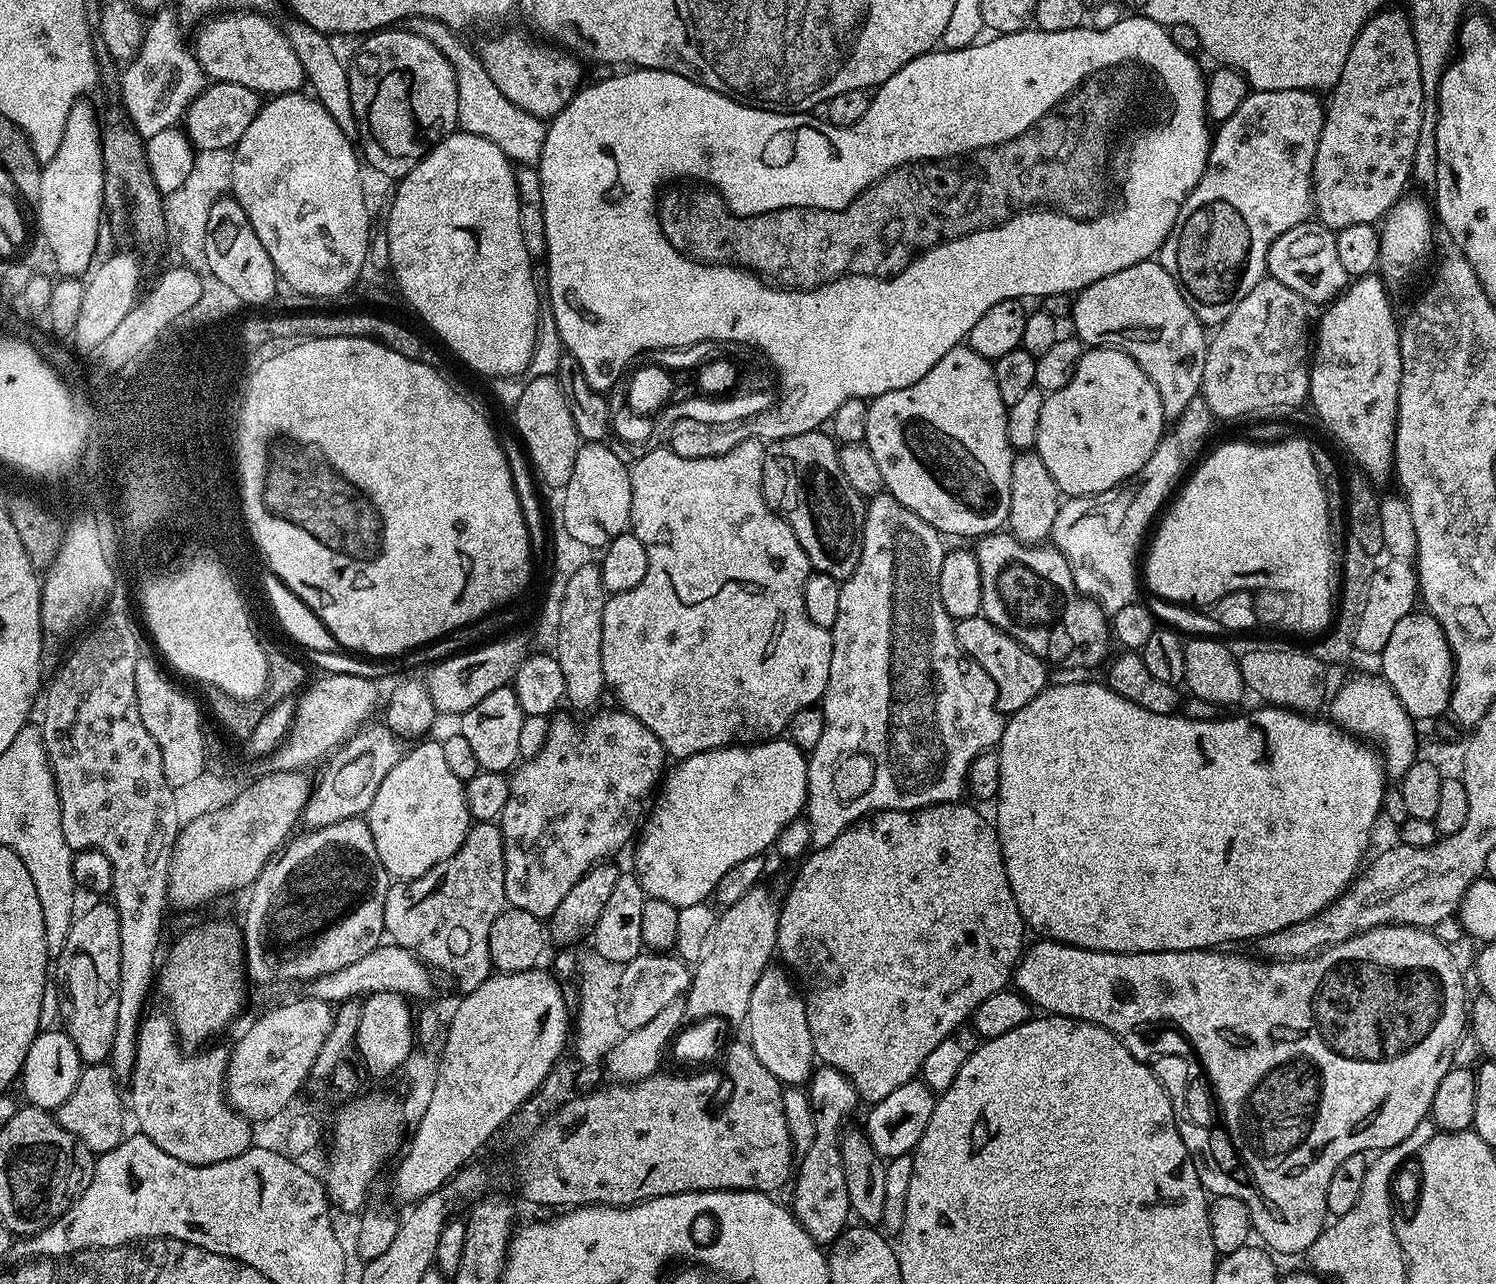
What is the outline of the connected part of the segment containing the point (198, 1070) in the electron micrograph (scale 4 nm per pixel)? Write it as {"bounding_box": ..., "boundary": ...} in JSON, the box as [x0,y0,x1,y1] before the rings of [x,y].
{"bounding_box":[130,1014,254,1166],"boundary":[[[163,1014],[164,1016],[150,1016],[145,1015],[140,1022],[140,1029],[138,1030],[138,1038],[136,1039],[136,1057],[134,1058],[134,1070],[132,1071],[132,1079],[130,1087],[132,1087],[132,1100],[130,1096],[130,1116],[136,1119],[136,1124],[139,1131],[146,1138],[150,1138],[150,1142],[154,1142],[154,1146],[158,1146],[162,1150],[166,1150],[166,1154],[170,1154],[170,1158],[178,1158],[178,1162],[186,1162],[194,1166],[210,1166],[218,1162],[226,1162],[226,1158],[238,1158],[238,1154],[242,1154],[246,1149],[253,1147],[254,1140],[252,1140],[253,1125],[248,1119],[240,1113],[235,1112],[231,1104],[226,1099],[224,1091],[224,1077],[228,1071],[228,1057],[230,1055],[229,1049],[212,1048],[216,1046],[208,1046],[203,1050],[196,1050],[193,1056],[187,1056],[181,1045],[178,1043],[178,1037],[174,1031],[174,1025],[171,1015]]]}

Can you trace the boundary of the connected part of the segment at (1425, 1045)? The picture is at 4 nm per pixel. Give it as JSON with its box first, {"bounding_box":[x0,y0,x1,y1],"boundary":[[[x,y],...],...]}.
{"bounding_box":[1014,924,1470,1256],"boundary":[[[1387,924],[1381,928],[1371,928],[1365,932],[1357,932],[1351,936],[1346,942],[1335,944],[1332,948],[1325,948],[1324,951],[1316,953],[1314,956],[1308,956],[1305,960],[1262,960],[1248,956],[1235,956],[1234,953],[1228,952],[1232,950],[1197,950],[1195,952],[1095,952],[1094,950],[1086,950],[1085,948],[1075,948],[1073,944],[1059,944],[1057,940],[1037,939],[1037,944],[1029,943],[1025,947],[1020,963],[1017,964],[1014,973],[1014,988],[1019,992],[1029,1005],[1040,1007],[1039,1011],[1044,1014],[1054,1016],[1072,1016],[1075,1020],[1085,1020],[1091,1024],[1096,1024],[1100,1020],[1104,1020],[1104,1029],[1108,1032],[1113,1032],[1116,1028],[1134,1028],[1134,1020],[1184,1020],[1184,1032],[1192,1035],[1191,1045],[1195,1052],[1195,1059],[1199,1061],[1203,1075],[1206,1077],[1207,1083],[1210,1085],[1215,1103],[1218,1105],[1219,1115],[1222,1117],[1222,1128],[1226,1133],[1227,1139],[1230,1141],[1231,1147],[1235,1148],[1236,1155],[1246,1158],[1249,1164],[1253,1164],[1254,1170],[1257,1173],[1260,1188],[1264,1188],[1264,1193],[1267,1196],[1272,1196],[1272,1204],[1274,1205],[1274,1214],[1272,1215],[1272,1226],[1264,1226],[1264,1232],[1259,1239],[1273,1253],[1285,1252],[1286,1255],[1292,1256],[1295,1252],[1304,1254],[1314,1242],[1317,1233],[1323,1231],[1326,1227],[1326,1221],[1329,1219],[1328,1207],[1326,1206],[1326,1185],[1330,1183],[1330,1174],[1334,1174],[1334,1169],[1337,1168],[1338,1162],[1343,1162],[1344,1159],[1350,1158],[1350,1154],[1365,1154],[1375,1153],[1377,1150],[1383,1150],[1392,1146],[1397,1146],[1404,1138],[1413,1133],[1414,1128],[1420,1122],[1426,1119],[1431,1113],[1432,1103],[1434,1102],[1434,1090],[1438,1090],[1438,1082],[1442,1082],[1442,1078],[1446,1078],[1446,1074],[1454,1067],[1454,1060],[1451,1060],[1452,1051],[1456,1048],[1456,1043],[1463,1038],[1464,1032],[1466,1036],[1466,1025],[1469,1023],[1470,1016],[1466,1011],[1466,1000],[1464,1004],[1464,976],[1460,973],[1460,968],[1456,965],[1456,960],[1452,957],[1452,952],[1436,937],[1435,931],[1426,928],[1411,928],[1405,924]]]}

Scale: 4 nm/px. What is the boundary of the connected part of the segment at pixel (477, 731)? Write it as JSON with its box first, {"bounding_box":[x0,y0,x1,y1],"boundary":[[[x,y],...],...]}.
{"bounding_box":[458,687,526,773],"boundary":[[[511,687],[499,688],[494,690],[494,694],[486,694],[478,706],[459,717],[458,723],[458,734],[466,738],[467,744],[473,748],[474,758],[478,758],[483,771],[507,773],[521,759],[520,739],[524,736],[526,717]]]}

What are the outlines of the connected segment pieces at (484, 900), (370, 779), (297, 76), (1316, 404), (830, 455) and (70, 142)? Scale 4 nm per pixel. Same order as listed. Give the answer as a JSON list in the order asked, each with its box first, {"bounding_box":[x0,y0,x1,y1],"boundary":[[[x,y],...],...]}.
[{"bounding_box":[384,822,506,994],"boundary":[[[476,822],[471,825],[466,834],[466,838],[462,842],[462,846],[453,856],[446,858],[442,862],[438,862],[438,866],[434,866],[430,870],[426,870],[426,874],[422,874],[413,880],[401,880],[399,882],[389,883],[388,893],[386,894],[386,906],[384,907],[384,930],[390,937],[391,943],[397,944],[400,948],[410,950],[419,960],[423,960],[429,969],[435,970],[437,973],[445,972],[450,979],[456,980],[457,993],[467,994],[478,990],[478,986],[482,986],[482,982],[486,982],[488,977],[493,975],[492,959],[490,958],[490,926],[494,926],[494,918],[498,918],[498,914],[504,911],[506,901],[504,899],[504,891],[506,890],[506,866],[504,865],[504,839],[500,833],[499,823],[496,822]]]},{"bounding_box":[302,722,406,830],"boundary":[[[383,722],[369,723],[361,727],[327,757],[320,777],[315,777],[312,792],[304,807],[302,824],[311,830],[322,826],[334,826],[334,822],[354,820],[363,817],[368,811],[370,802],[374,802],[374,794],[378,794],[378,786],[382,786],[382,778],[394,770],[394,766],[404,755],[406,748],[401,737],[389,730]]]},{"bounding_box":[190,10,306,97],"boundary":[[[243,10],[205,19],[197,27],[201,28],[196,37],[190,40],[190,51],[205,77],[212,82],[234,82],[269,97],[301,91],[306,84],[302,62],[298,62],[298,54],[294,54],[287,35],[268,20],[271,19],[267,15]]]},{"bounding_box":[1308,274,1402,481],"boundary":[[[1369,274],[1353,279],[1348,287],[1331,301],[1323,309],[1320,316],[1320,325],[1314,328],[1314,351],[1310,356],[1310,371],[1308,373],[1308,395],[1310,405],[1316,411],[1316,416],[1336,435],[1336,440],[1361,464],[1363,475],[1367,476],[1369,481],[1384,480],[1387,476],[1391,477],[1394,472],[1394,461],[1396,459],[1396,415],[1398,414],[1398,386],[1402,378],[1402,358],[1400,357],[1400,329],[1398,327],[1398,316],[1392,313],[1392,304],[1388,301],[1388,292],[1385,281],[1379,275]]]},{"bounding_box":[762,430,866,582],"boundary":[[[824,430],[771,441],[764,450],[762,488],[764,500],[772,511],[781,513],[794,530],[794,538],[798,538],[802,550],[806,550],[809,565],[815,571],[830,574],[830,578],[843,582],[854,574],[862,554],[866,500],[856,493],[850,482],[846,482],[846,474],[842,474],[842,466],[838,462],[839,453],[837,441]]]},{"bounding_box":[35,98,105,278],"boundary":[[[81,98],[72,105],[66,126],[62,130],[62,143],[54,153],[54,158],[50,158],[40,170],[42,194],[35,205],[36,220],[40,223],[40,232],[44,235],[53,258],[56,259],[56,268],[61,277],[80,278],[93,267],[92,256],[97,253],[96,238],[105,213],[102,124],[88,102]]]}]

